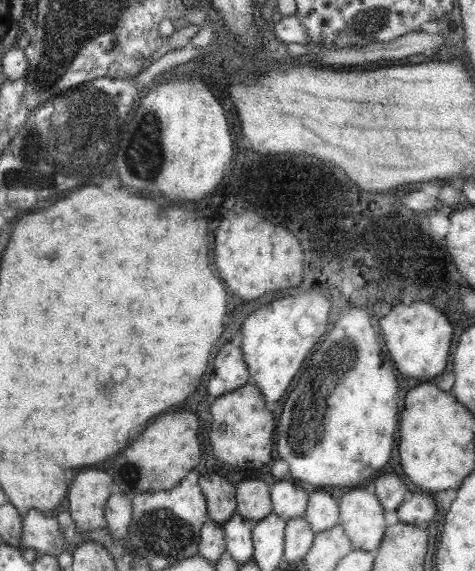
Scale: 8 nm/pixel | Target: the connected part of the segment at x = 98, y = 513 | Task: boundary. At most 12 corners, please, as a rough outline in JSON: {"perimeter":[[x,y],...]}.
{"perimeter":[[83,471],[67,503],[77,534],[106,528],[111,477]]}

